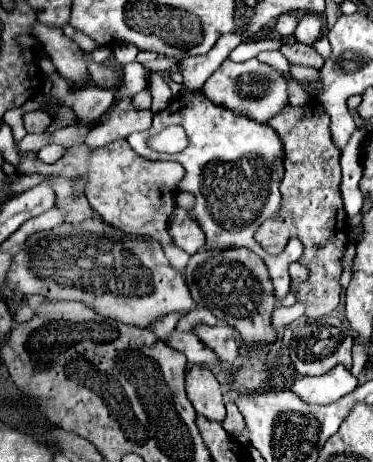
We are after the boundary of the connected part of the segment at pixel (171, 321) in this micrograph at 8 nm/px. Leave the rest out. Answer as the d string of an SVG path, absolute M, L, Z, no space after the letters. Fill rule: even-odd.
M167 314L167 316L159 318L155 324L149 324L149 330L155 332L157 338L165 340L165 338L169 336L169 332L175 330L175 326L177 326L177 322L179 322L181 316L183 316L183 314Z

